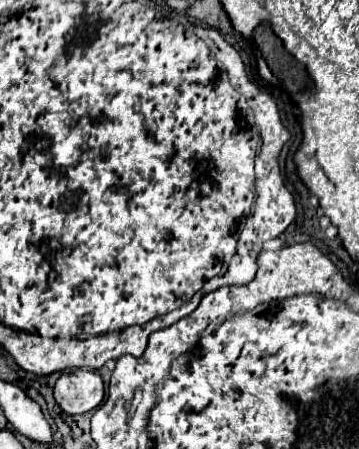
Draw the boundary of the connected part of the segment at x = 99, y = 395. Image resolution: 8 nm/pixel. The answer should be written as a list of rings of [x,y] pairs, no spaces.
[[[73,370],[61,374],[55,384],[55,400],[63,412],[75,416],[97,408],[103,400],[103,380],[93,370]]]

